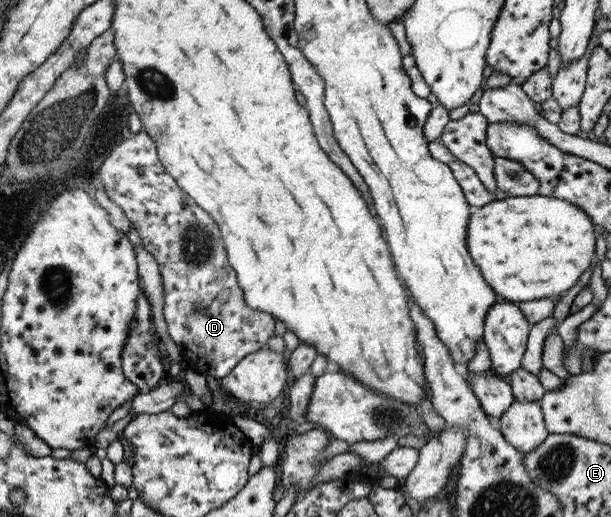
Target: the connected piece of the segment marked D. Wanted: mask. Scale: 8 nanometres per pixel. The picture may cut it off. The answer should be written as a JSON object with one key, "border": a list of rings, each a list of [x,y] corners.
{"border":[[[140,131],[132,138],[120,142],[106,155],[97,170],[106,196],[122,208],[130,224],[138,231],[142,247],[157,262],[164,292],[163,319],[170,340],[186,360],[186,368],[214,379],[222,379],[242,361],[242,358],[264,348],[268,338],[273,334],[273,316],[252,309],[245,303],[234,269],[228,264],[216,223],[164,170],[158,160],[155,145],[146,132]]]}

